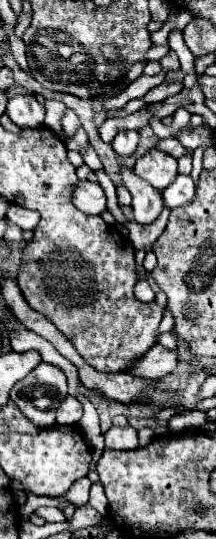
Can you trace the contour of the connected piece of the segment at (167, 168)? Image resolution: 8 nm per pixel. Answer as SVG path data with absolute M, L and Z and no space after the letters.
M152 147L148 153L144 153L136 165L134 171L138 177L146 179L152 187L158 191L164 191L178 175L178 165L176 159L156 147Z

